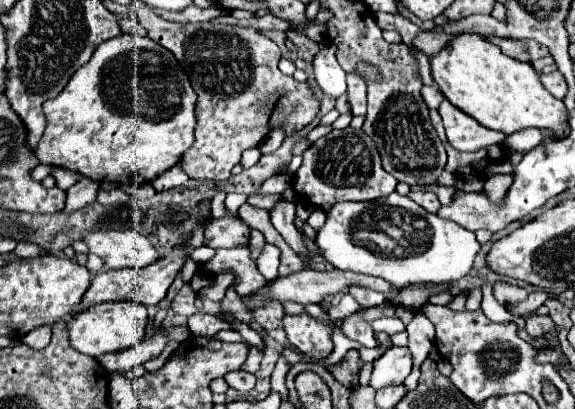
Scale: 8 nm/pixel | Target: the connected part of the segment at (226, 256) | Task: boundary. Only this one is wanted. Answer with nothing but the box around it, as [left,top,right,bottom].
[198,245,264,297]

